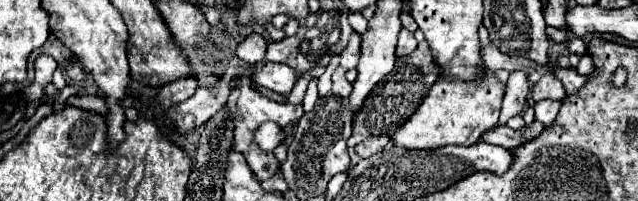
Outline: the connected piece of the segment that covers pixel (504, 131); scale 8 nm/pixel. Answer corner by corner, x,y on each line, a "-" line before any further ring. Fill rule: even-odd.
534,121
532,125
522,127
522,129
518,129
518,131
510,129
508,125
498,125
498,127
482,133
480,139
482,139
484,143
500,145
500,147
504,147
504,149
514,149
514,147
526,143
526,141
532,141
532,139
538,137
542,131
544,131
544,125
538,123
538,121

